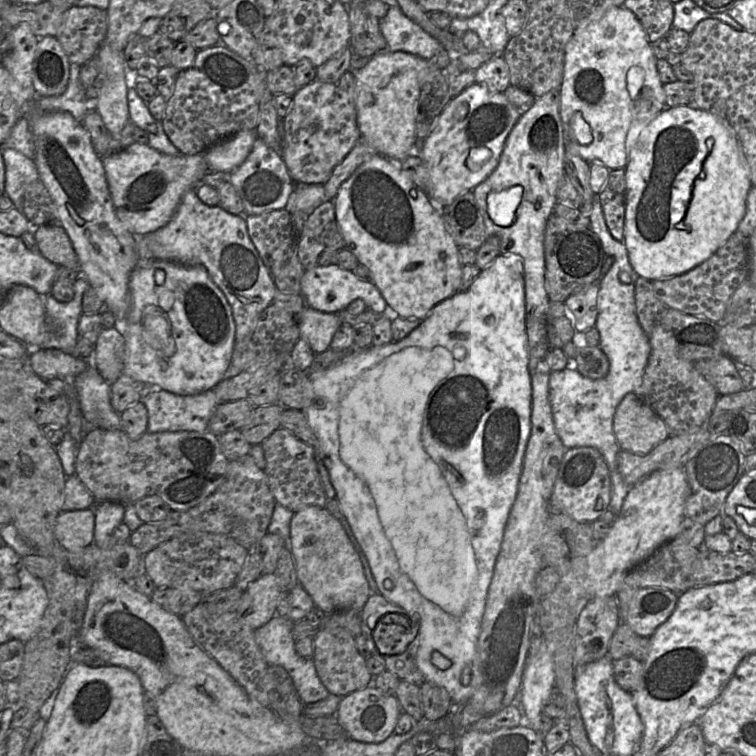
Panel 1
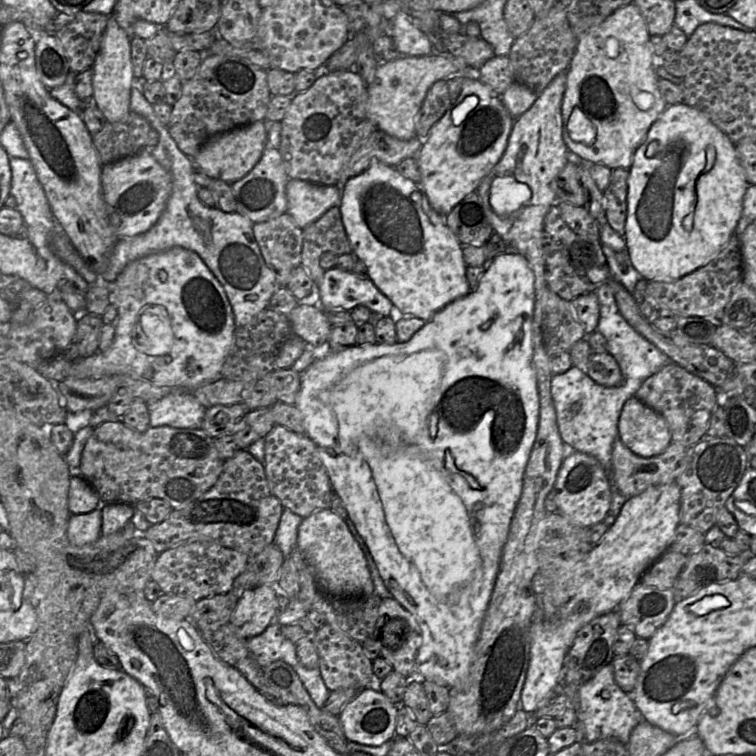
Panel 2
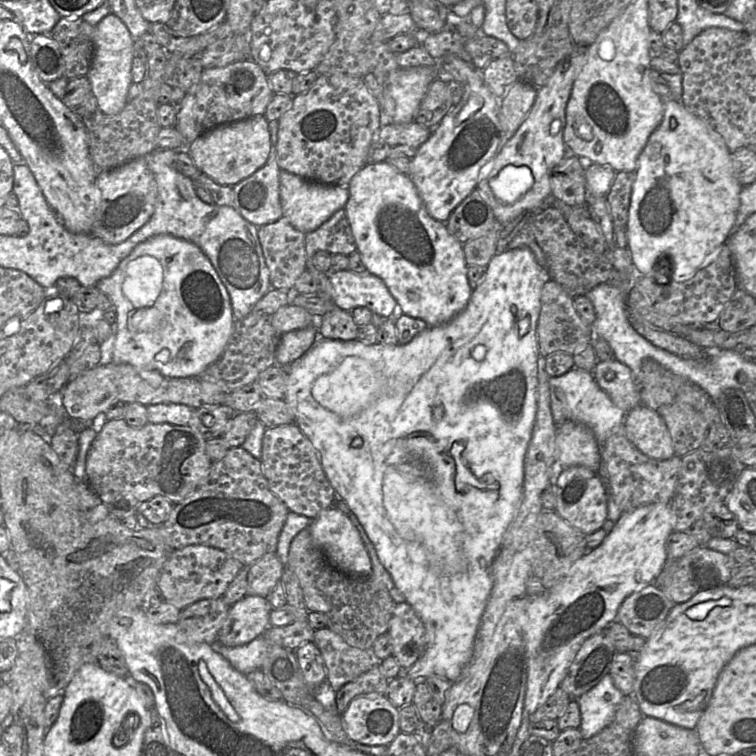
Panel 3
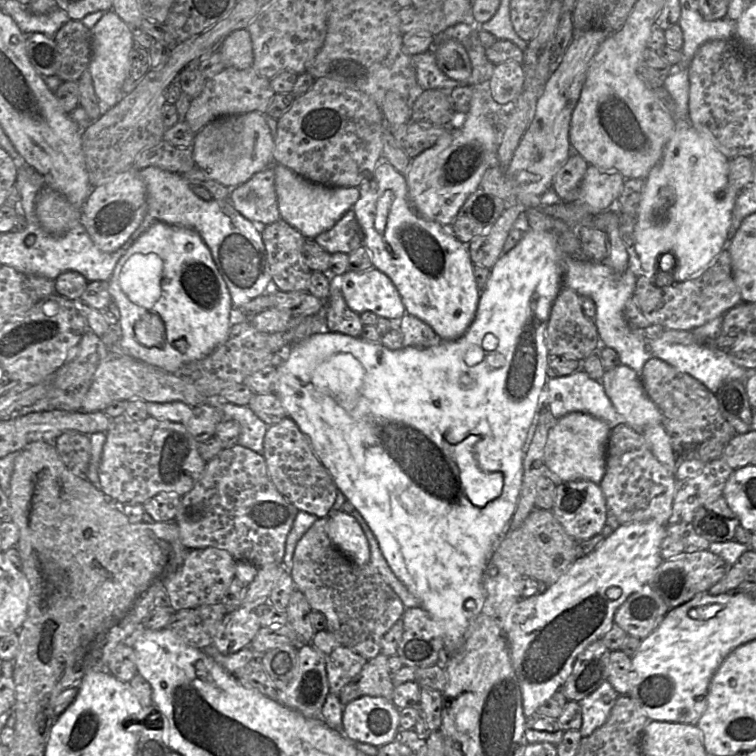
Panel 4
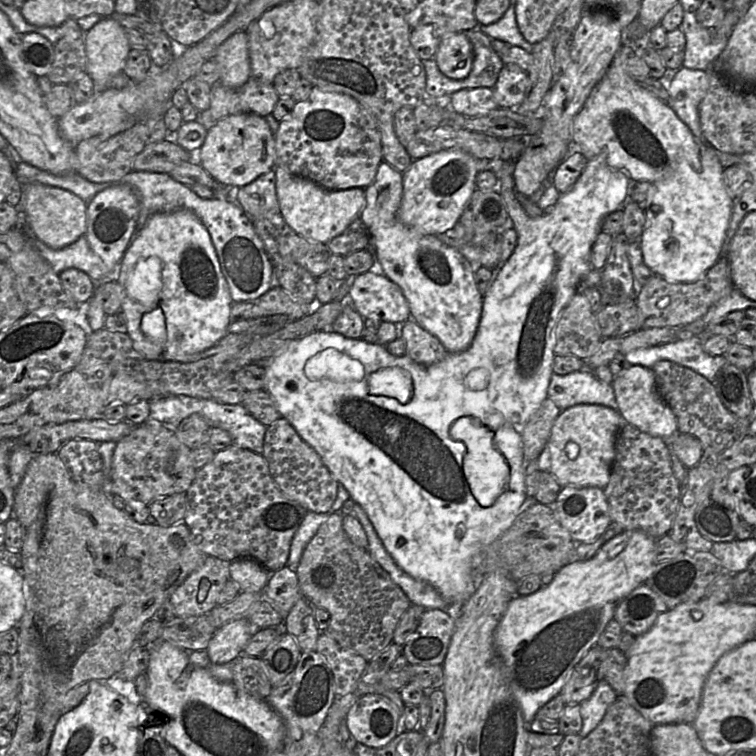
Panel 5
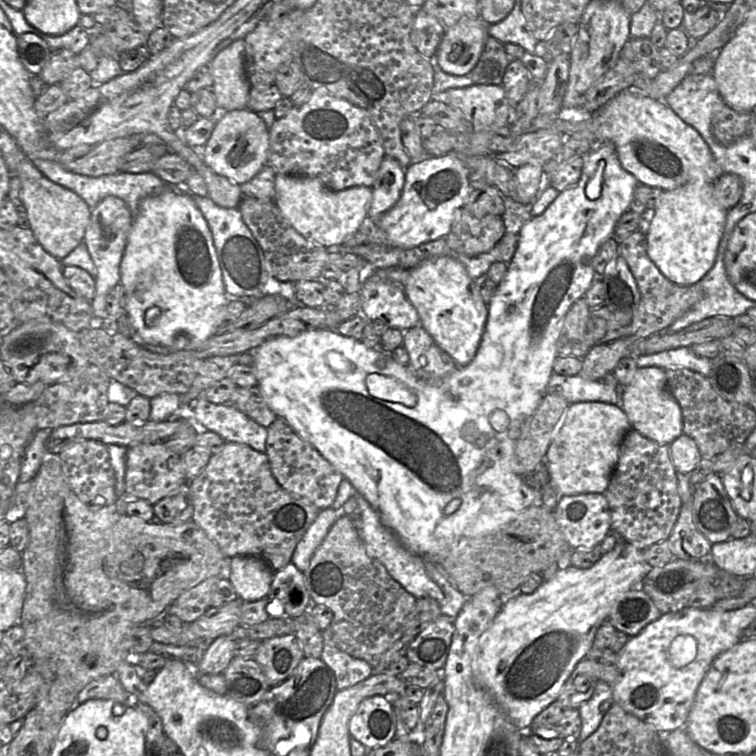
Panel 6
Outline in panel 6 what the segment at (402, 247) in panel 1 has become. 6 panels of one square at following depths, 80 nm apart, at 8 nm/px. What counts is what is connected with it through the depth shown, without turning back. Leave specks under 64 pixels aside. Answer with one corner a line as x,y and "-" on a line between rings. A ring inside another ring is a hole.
385,156
371,187
372,203
368,217
376,222
390,210
400,198
404,183
405,168
396,159
-
447,256
425,260
415,267
408,268
408,271
408,277
402,284
402,288
418,312
419,325
432,336
459,367
469,365
479,349
488,317
488,306
477,290
475,280
468,275
461,262

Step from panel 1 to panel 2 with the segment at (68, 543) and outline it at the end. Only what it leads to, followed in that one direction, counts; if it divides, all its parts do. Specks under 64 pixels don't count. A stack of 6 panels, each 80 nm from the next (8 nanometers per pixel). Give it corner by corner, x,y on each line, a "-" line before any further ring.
101,507
87,513
71,514
67,527
69,542
75,546
95,542
101,536
101,523

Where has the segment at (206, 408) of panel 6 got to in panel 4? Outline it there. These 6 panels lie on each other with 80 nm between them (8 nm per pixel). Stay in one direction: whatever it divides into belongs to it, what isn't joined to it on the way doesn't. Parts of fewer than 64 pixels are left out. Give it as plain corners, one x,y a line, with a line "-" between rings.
222,400
211,401
220,408
224,420
235,420
240,424
241,432
238,445
263,455
263,444
268,425
248,407
235,405

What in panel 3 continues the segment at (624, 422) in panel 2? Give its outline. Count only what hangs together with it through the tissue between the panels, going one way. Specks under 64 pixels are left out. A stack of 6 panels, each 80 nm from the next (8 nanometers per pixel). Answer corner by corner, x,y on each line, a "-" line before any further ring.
644,404
626,413
623,426
627,438
644,455
655,460
667,460
675,455
664,420

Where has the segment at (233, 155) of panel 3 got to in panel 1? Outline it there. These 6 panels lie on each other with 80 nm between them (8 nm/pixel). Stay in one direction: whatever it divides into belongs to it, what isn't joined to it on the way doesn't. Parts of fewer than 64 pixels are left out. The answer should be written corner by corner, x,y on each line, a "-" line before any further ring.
243,130
200,154
204,155
209,169
229,174
246,160
257,138
255,130

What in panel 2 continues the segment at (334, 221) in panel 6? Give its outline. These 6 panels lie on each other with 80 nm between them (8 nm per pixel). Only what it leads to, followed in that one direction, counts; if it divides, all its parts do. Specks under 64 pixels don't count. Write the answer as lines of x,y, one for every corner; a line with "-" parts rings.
292,178
286,185
287,212
302,229
329,208
339,206
340,197
339,185
322,185

